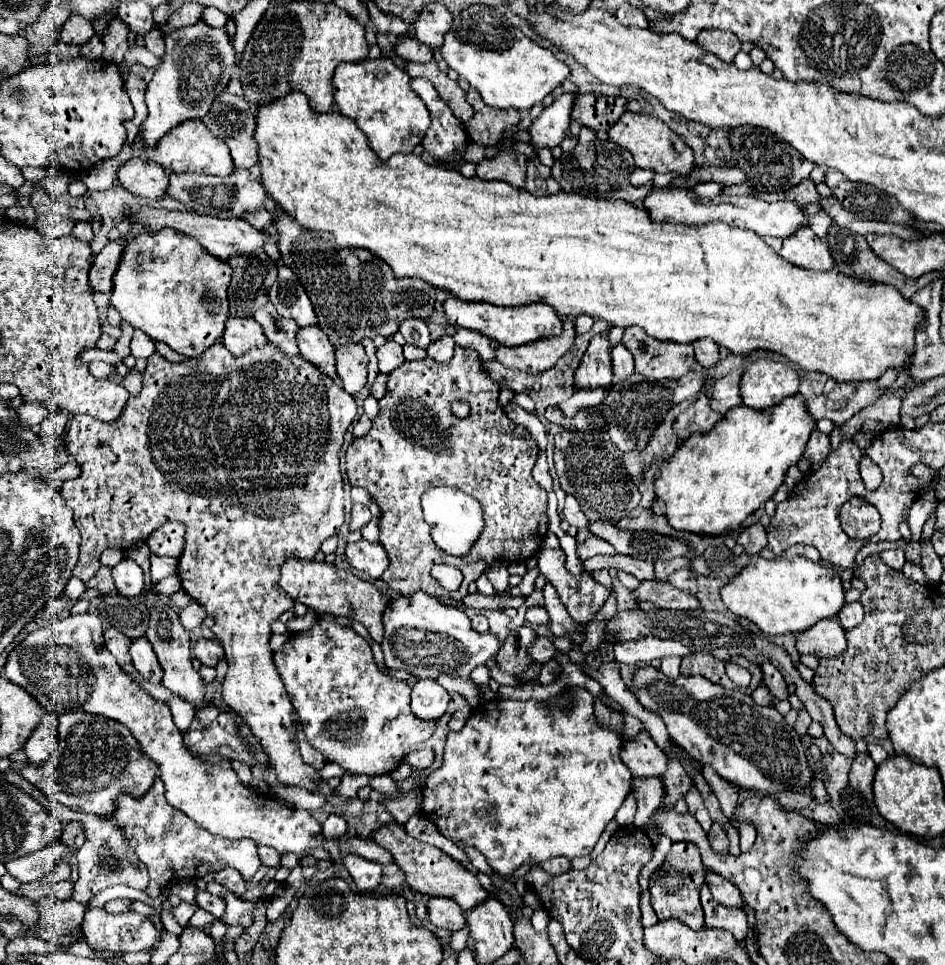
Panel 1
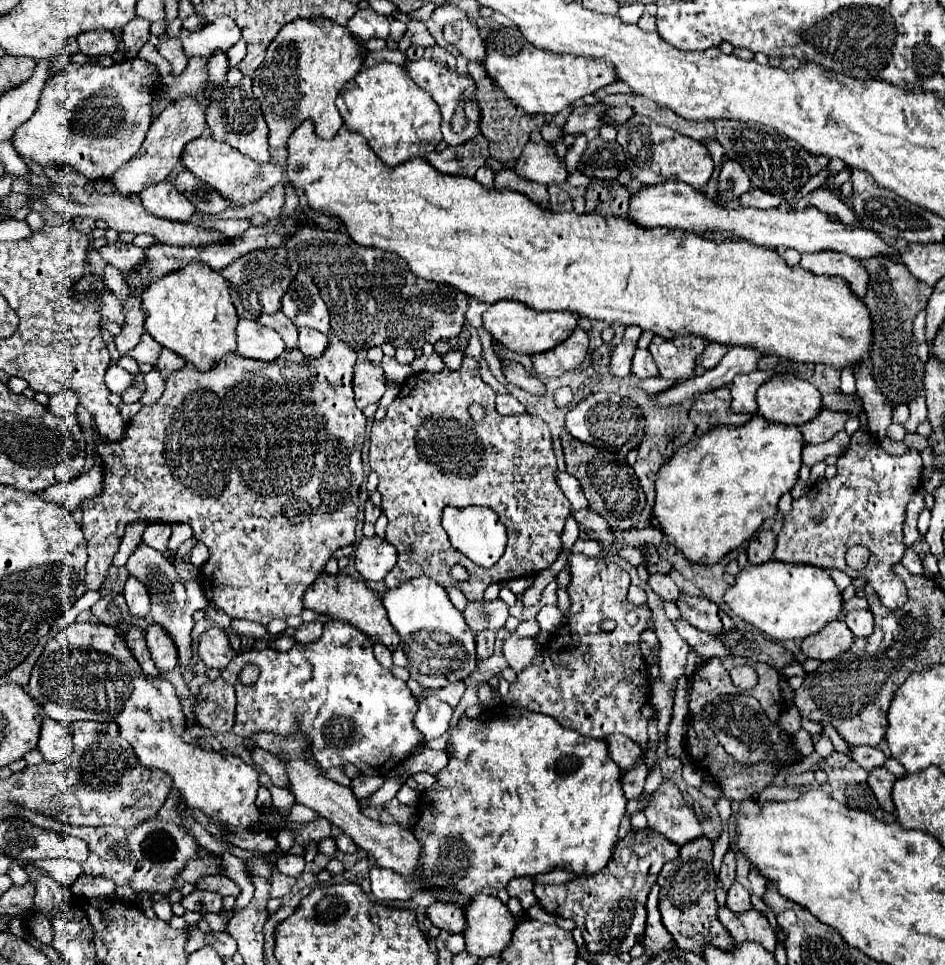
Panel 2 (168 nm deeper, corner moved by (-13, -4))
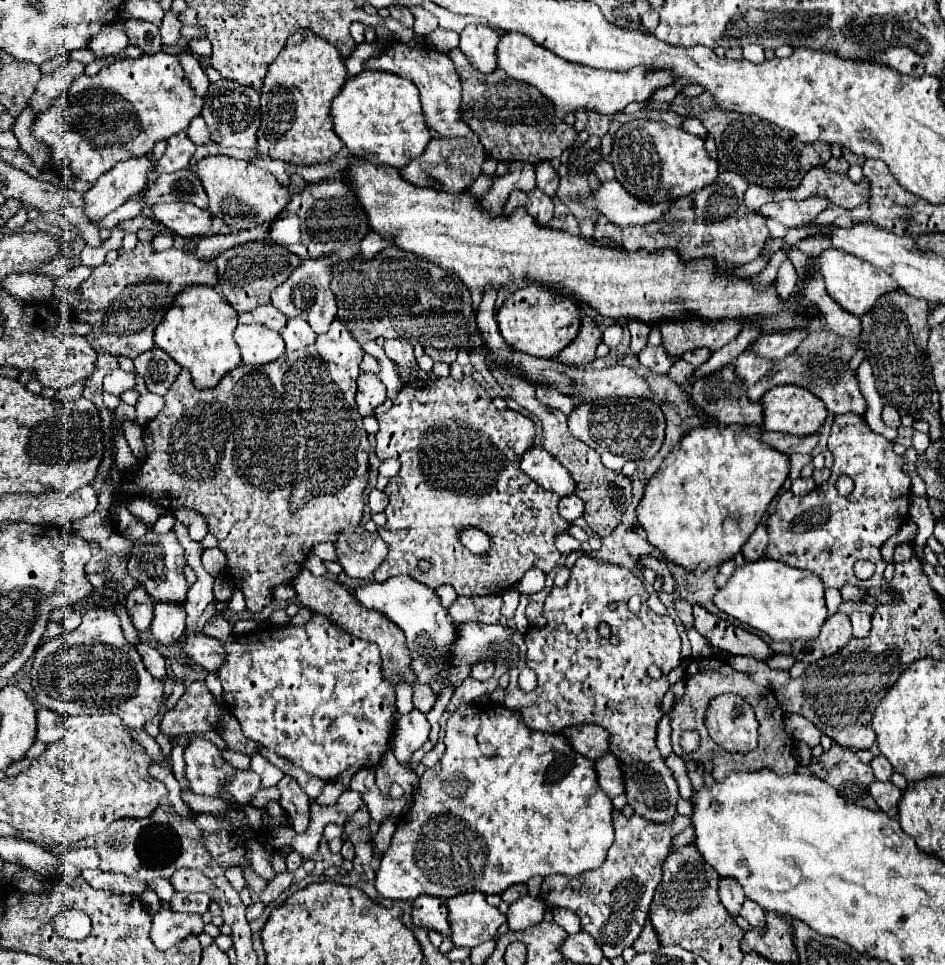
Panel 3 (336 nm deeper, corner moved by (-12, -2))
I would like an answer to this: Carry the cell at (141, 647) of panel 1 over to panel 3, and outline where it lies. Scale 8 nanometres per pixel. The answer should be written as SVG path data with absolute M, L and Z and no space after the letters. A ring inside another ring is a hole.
M155 603L155 617L151 623L151 635L161 645L177 643L185 629L185 609L181 603Z

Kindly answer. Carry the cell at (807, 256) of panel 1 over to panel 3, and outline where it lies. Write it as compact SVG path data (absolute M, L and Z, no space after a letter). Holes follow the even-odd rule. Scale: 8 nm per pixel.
M827 249L823 251L819 257L817 257L817 265L819 265L819 271L825 279L825 287L827 287L827 293L849 313L857 315L857 317L863 317L875 303L881 295L885 293L891 293L891 291L899 291L899 285L883 271L875 269L871 263L867 261L861 261L859 257L851 255L851 253L845 253L845 251L839 251L839 249Z

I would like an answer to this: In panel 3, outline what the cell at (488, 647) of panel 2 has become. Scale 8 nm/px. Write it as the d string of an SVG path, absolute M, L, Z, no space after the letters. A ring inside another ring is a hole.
M483 661L483 663L477 663L477 665L475 665L475 669L471 671L471 677L477 679L477 681L487 681L487 679L493 677L493 671L495 671L493 663Z

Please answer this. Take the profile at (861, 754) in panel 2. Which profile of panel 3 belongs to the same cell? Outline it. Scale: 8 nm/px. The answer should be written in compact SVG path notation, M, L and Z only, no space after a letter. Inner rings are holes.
M877 755L873 761L871 761L871 767L875 771L875 779L879 781L891 781L891 775L893 775L893 767L887 759L883 759L883 755Z

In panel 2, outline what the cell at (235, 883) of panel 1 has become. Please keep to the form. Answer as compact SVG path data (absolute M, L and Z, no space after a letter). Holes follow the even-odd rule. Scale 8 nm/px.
M222 873L200 877L198 889L208 889L208 891L214 891L214 893L220 893L220 895L234 895L234 897L240 895L240 887L230 877L222 875Z

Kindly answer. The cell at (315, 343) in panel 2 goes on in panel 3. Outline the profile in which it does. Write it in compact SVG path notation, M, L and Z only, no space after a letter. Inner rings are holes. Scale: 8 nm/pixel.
M289 319L287 327L281 331L281 337L287 349L299 349L315 343L315 333L311 331L311 325L303 319Z

